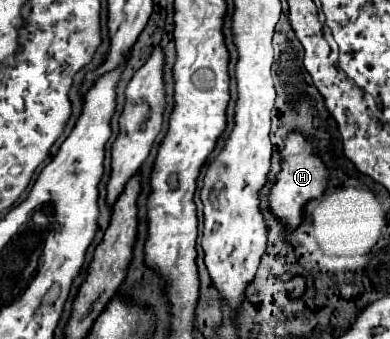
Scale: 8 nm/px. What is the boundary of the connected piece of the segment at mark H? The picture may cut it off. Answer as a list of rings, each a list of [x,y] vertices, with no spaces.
[[[292,132],[286,138],[286,146],[282,150],[282,170],[278,174],[278,180],[270,192],[270,208],[272,212],[288,226],[296,228],[302,222],[302,208],[310,198],[322,196],[326,188],[326,170],[322,160],[316,156],[316,150],[310,142],[306,142],[298,132]]]

